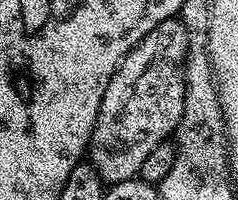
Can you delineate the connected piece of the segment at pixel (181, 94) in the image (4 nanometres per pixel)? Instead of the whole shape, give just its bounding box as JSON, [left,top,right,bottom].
[86,17,188,184]

